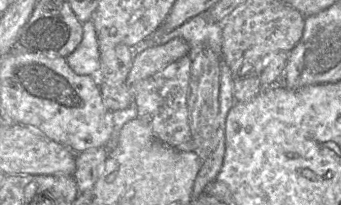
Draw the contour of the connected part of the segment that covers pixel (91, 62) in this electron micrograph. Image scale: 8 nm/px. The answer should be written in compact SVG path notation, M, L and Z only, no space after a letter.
M92 20L82 23L82 28L81 42L65 59L76 74L97 76L100 70L100 53Z

